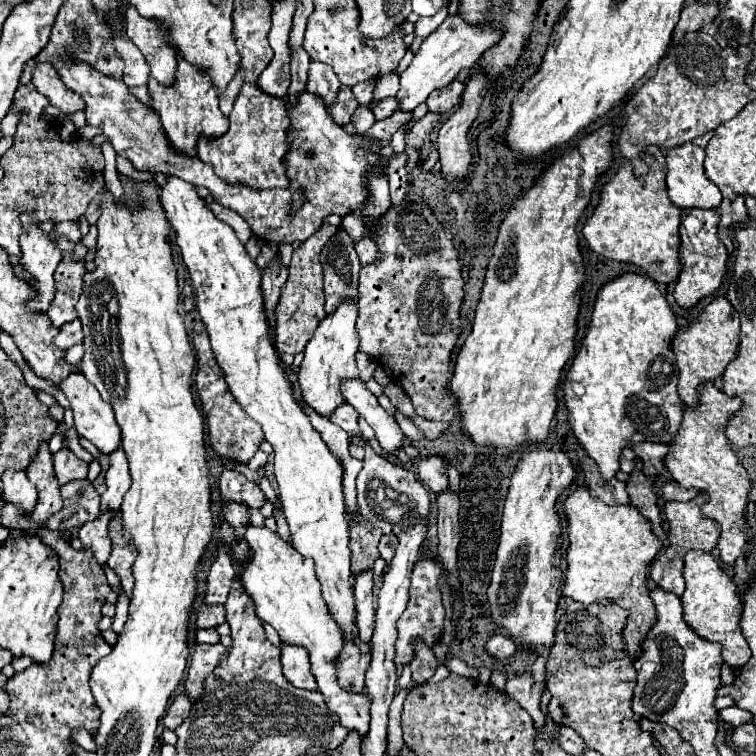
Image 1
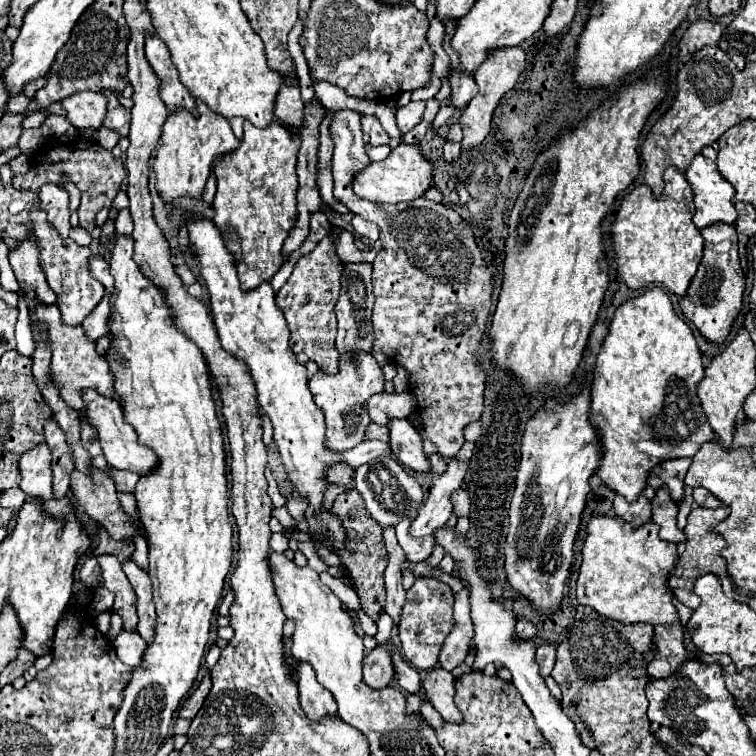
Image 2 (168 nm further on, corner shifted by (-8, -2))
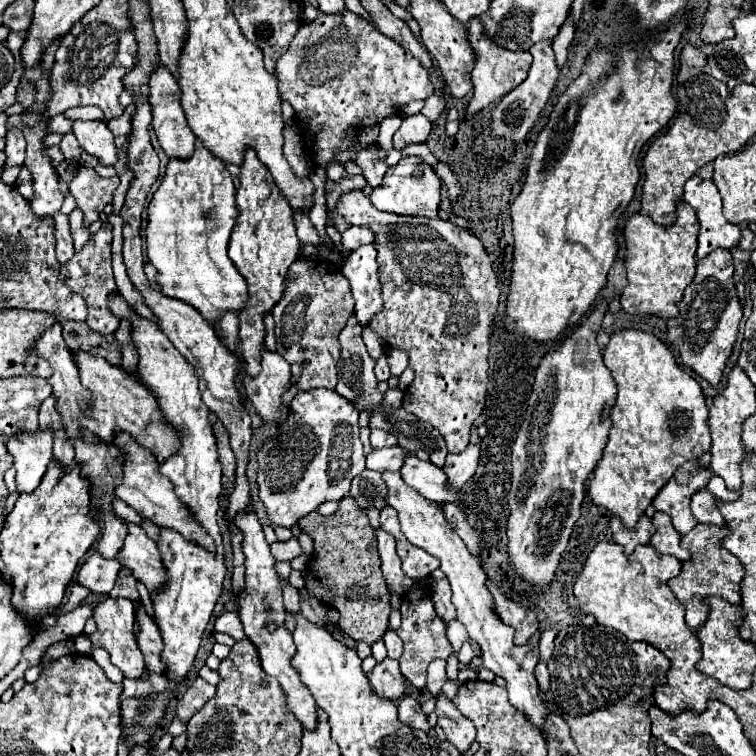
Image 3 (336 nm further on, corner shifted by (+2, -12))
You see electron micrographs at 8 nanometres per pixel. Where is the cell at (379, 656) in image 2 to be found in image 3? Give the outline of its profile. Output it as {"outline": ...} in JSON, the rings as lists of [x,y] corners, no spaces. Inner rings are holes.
{"outline":[[[384,658],[372,668],[372,672],[368,674],[368,680],[370,680],[370,686],[374,688],[374,694],[380,698],[398,700],[404,696],[406,680],[398,670],[398,660]]]}

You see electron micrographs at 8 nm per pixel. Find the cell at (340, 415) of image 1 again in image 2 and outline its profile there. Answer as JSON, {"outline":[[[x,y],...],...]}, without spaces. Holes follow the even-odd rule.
{"outline":[[[370,424],[368,426],[368,440],[382,440],[388,442],[390,440],[390,430],[386,426],[378,426],[378,424]]]}

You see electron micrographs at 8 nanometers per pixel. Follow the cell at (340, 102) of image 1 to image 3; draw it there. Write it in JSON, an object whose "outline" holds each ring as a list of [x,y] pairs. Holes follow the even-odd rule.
{"outline":[[[362,148],[362,152],[358,152],[356,164],[362,168],[362,174],[368,180],[368,184],[374,188],[382,182],[382,176],[386,174],[388,164],[386,160],[378,158],[378,152],[368,152],[368,150],[370,148]]]}

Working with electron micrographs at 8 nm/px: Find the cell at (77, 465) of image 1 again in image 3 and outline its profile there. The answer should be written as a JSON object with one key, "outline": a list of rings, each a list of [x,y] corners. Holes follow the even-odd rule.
{"outline":[[[126,522],[126,526],[128,536],[116,558],[122,566],[130,568],[136,580],[144,582],[148,592],[152,594],[162,586],[162,580],[166,578],[158,546],[146,536],[146,532],[138,524]]]}

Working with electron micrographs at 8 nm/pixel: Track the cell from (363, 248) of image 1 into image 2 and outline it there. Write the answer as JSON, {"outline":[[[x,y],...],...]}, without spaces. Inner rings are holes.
{"outline":[[[338,230],[334,236],[338,236],[334,238],[334,248],[342,262],[372,262],[380,250],[380,242],[376,242],[372,248],[360,248],[348,230]]]}

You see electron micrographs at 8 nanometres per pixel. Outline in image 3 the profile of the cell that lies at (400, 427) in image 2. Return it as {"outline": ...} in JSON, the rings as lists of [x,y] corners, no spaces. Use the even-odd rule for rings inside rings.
{"outline":[[[406,452],[406,460],[400,468],[402,480],[420,492],[424,498],[434,502],[460,502],[458,492],[446,490],[446,474],[432,462],[418,460],[412,452]]]}

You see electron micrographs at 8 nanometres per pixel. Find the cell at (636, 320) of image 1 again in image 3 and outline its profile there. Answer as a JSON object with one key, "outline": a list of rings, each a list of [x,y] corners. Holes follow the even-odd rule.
{"outline":[[[616,330],[610,336],[608,346],[604,348],[604,364],[612,372],[618,394],[616,404],[610,408],[610,438],[604,448],[602,460],[592,472],[588,494],[596,506],[606,508],[614,516],[618,516],[628,528],[634,528],[646,506],[666,484],[666,480],[670,480],[676,468],[692,458],[700,458],[710,450],[710,432],[706,426],[706,396],[702,394],[700,384],[676,362],[670,346],[644,330]]]}

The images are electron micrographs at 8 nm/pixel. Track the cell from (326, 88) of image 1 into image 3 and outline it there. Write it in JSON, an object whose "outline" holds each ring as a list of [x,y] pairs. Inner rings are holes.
{"outline":[[[346,192],[338,200],[338,214],[350,220],[352,226],[366,226],[374,232],[378,250],[378,276],[382,284],[382,312],[374,314],[368,328],[374,330],[386,348],[398,348],[408,354],[408,368],[414,370],[414,382],[404,392],[402,406],[418,420],[432,424],[446,440],[450,454],[464,452],[470,444],[470,428],[482,414],[488,382],[488,350],[490,324],[498,310],[500,288],[490,258],[482,242],[468,230],[438,218],[398,216],[376,210],[364,192]],[[378,220],[408,220],[400,224],[382,224]]]}

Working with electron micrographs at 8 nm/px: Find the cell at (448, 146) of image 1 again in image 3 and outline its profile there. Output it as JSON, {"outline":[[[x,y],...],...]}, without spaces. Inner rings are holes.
{"outline":[[[472,18],[468,24],[468,42],[474,50],[474,68],[472,68],[472,84],[474,84],[474,92],[472,92],[472,98],[468,102],[468,108],[466,108],[466,116],[468,118],[474,118],[478,112],[482,112],[484,108],[488,108],[490,104],[498,102],[504,94],[508,94],[510,90],[514,90],[518,84],[522,84],[528,76],[528,70],[530,70],[530,62],[532,62],[532,56],[530,52],[510,52],[506,48],[500,48],[496,46],[488,36],[482,34],[482,26],[478,22],[478,18]]]}

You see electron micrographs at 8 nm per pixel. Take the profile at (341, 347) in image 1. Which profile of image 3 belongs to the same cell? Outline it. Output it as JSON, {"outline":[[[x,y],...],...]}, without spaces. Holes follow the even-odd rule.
{"outline":[[[312,388],[312,390],[300,390],[290,402],[290,408],[294,410],[294,418],[290,418],[278,430],[278,436],[272,436],[258,452],[260,500],[264,502],[272,524],[286,528],[292,528],[302,516],[316,510],[322,502],[344,498],[350,490],[352,478],[364,470],[364,446],[360,442],[360,426],[358,426],[360,412],[358,408],[354,408],[354,404],[350,404],[350,400],[338,396],[336,390]]]}

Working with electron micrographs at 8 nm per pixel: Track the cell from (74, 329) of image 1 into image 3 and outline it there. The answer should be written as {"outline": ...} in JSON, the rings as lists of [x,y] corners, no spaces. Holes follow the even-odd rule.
{"outline":[[[104,224],[90,240],[88,244],[76,252],[72,256],[72,260],[68,260],[66,264],[62,264],[60,268],[60,276],[62,280],[74,290],[78,292],[84,300],[86,300],[86,306],[88,306],[88,318],[86,318],[86,324],[90,330],[94,332],[100,332],[100,334],[114,334],[120,320],[110,314],[108,306],[106,306],[106,296],[116,290],[116,284],[114,284],[114,276],[112,276],[112,258],[110,258],[110,242],[112,242],[112,226],[110,224]]]}

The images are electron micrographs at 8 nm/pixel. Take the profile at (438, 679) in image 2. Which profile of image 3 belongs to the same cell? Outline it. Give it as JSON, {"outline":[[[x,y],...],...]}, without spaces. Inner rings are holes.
{"outline":[[[438,692],[436,698],[436,716],[438,716],[438,726],[444,730],[446,740],[456,746],[460,752],[466,752],[470,748],[470,744],[474,742],[476,736],[476,728],[474,724],[464,718],[458,708],[452,704],[452,700],[448,700],[442,692]]]}

